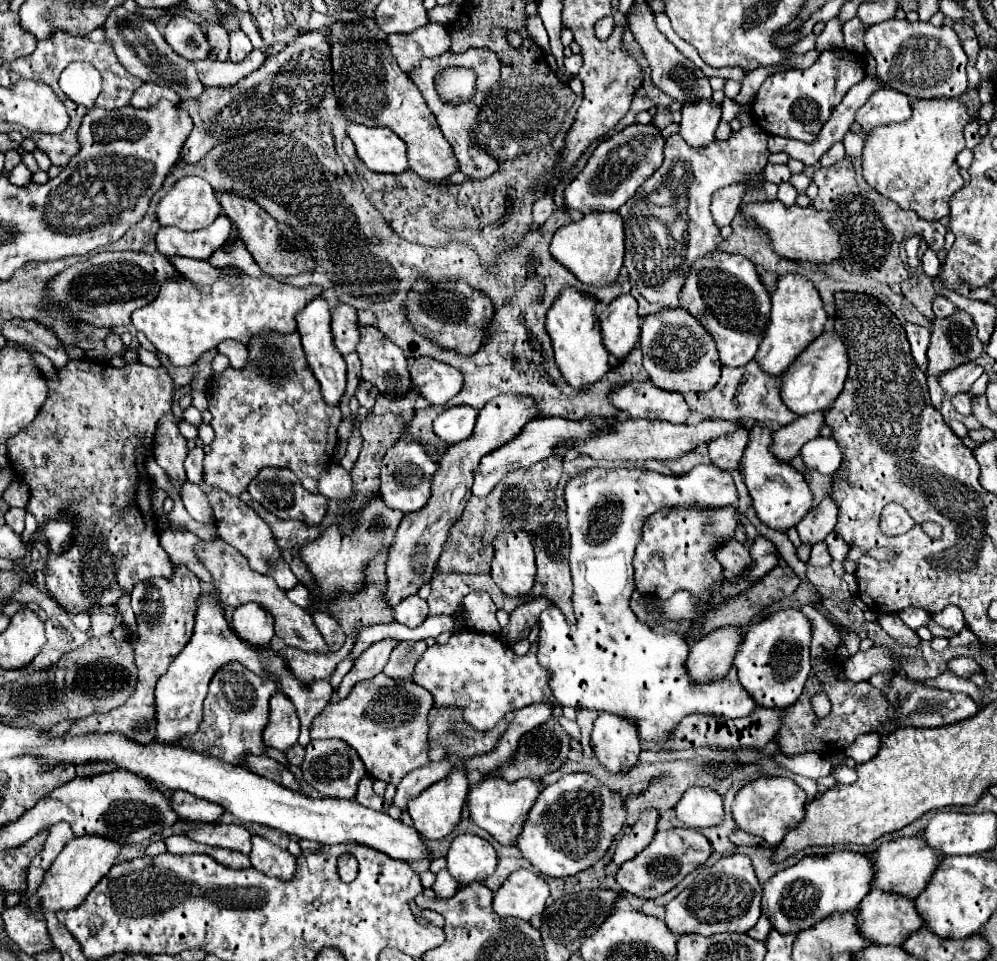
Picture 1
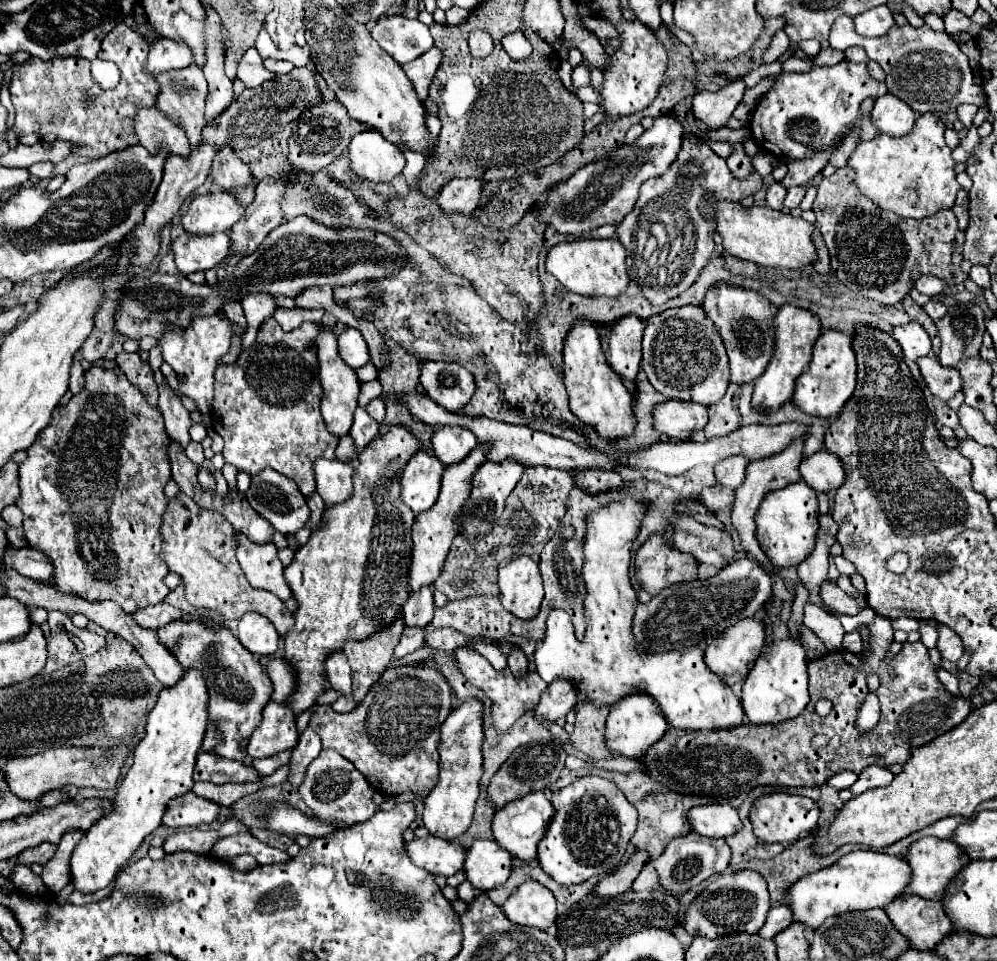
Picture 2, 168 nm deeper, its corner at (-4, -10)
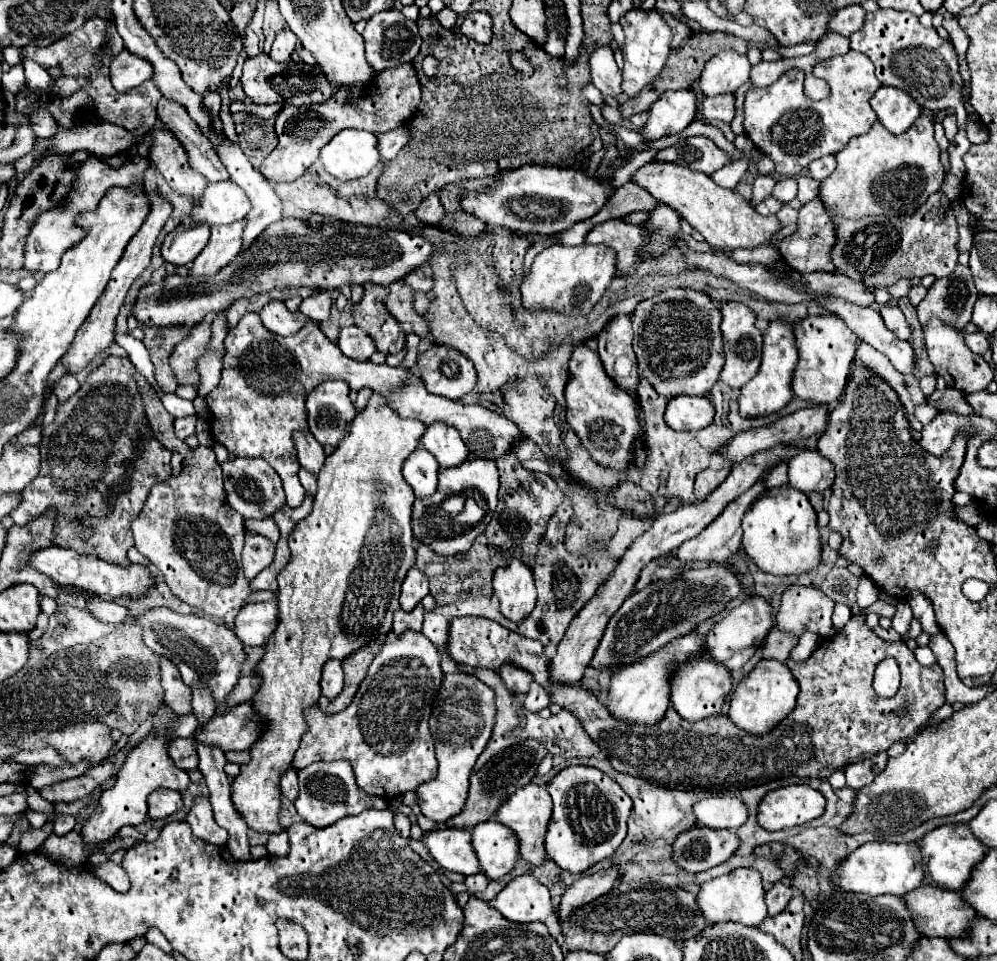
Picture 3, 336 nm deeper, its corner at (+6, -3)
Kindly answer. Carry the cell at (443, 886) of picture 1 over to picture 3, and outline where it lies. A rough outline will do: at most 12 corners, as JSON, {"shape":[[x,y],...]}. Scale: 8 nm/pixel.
{"shape":[[482,873],[468,875],[464,885],[470,895],[486,889]]}

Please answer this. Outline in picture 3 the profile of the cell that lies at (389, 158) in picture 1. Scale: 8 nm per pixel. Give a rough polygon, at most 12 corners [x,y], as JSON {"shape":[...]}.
{"shape":[[344,129],[320,151],[340,181],[380,163],[378,139]]}

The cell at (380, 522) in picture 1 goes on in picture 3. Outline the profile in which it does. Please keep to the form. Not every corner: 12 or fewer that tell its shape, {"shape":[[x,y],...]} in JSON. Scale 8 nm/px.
{"shape":[[380,395],[318,475],[278,573],[232,781],[280,833],[282,769],[328,659],[392,629],[414,567],[404,459],[426,425]]}

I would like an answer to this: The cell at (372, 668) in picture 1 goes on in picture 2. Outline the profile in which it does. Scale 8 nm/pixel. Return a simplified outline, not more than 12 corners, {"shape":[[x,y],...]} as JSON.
{"shape":[[406,626],[394,650],[396,658],[424,646],[424,628]]}

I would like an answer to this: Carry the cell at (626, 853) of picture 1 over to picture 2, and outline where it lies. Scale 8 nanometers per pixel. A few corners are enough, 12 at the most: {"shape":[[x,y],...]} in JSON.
{"shape":[[636,850],[624,866],[594,886],[596,896],[618,896],[630,890],[648,862]]}

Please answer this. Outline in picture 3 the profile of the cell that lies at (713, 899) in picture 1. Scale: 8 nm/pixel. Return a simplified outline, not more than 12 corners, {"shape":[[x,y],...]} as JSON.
{"shape":[[734,869],[700,885],[706,925],[758,927],[768,915],[762,879]]}

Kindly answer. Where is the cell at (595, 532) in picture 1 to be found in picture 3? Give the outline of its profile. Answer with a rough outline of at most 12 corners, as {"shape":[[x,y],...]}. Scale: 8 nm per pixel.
{"shape":[[712,659],[674,667],[670,703],[694,723],[720,715],[732,677]]}

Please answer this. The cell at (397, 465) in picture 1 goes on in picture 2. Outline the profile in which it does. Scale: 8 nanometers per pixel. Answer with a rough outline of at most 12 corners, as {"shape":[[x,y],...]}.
{"shape":[[420,450],[402,472],[402,500],[416,514],[432,508],[444,464]]}

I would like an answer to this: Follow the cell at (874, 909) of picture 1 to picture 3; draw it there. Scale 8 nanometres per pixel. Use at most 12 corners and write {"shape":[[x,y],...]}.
{"shape":[[920,885],[902,899],[918,933],[952,939],[974,911],[954,893]]}

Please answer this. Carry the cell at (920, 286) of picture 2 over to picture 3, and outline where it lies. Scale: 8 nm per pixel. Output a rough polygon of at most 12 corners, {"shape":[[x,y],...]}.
{"shape":[[900,279],[894,287],[888,287],[892,299],[908,295],[910,281]]}

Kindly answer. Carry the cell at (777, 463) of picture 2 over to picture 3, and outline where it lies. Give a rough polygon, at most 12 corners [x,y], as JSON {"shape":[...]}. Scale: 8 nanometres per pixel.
{"shape":[[756,481],[702,533],[676,551],[682,561],[726,561],[742,547],[742,521],[764,491]]}

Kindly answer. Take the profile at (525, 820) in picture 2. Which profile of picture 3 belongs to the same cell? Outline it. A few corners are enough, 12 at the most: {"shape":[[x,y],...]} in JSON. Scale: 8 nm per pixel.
{"shape":[[520,787],[496,819],[514,831],[520,857],[544,863],[550,793]]}

